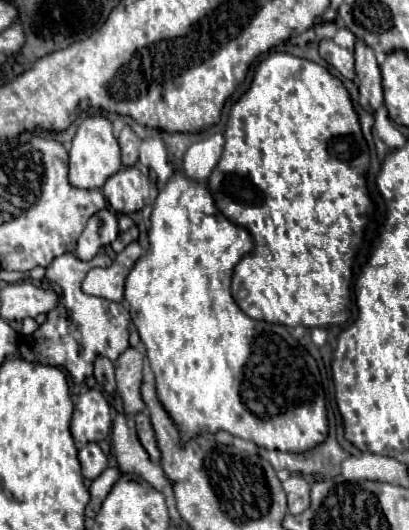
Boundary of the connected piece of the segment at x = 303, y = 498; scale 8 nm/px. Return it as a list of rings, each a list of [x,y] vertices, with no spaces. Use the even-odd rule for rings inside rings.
[[[291,474],[283,482],[283,490],[287,494],[287,502],[289,502],[289,512],[291,514],[301,514],[303,510],[309,508],[309,504],[311,504],[309,488],[311,486],[299,474]]]

